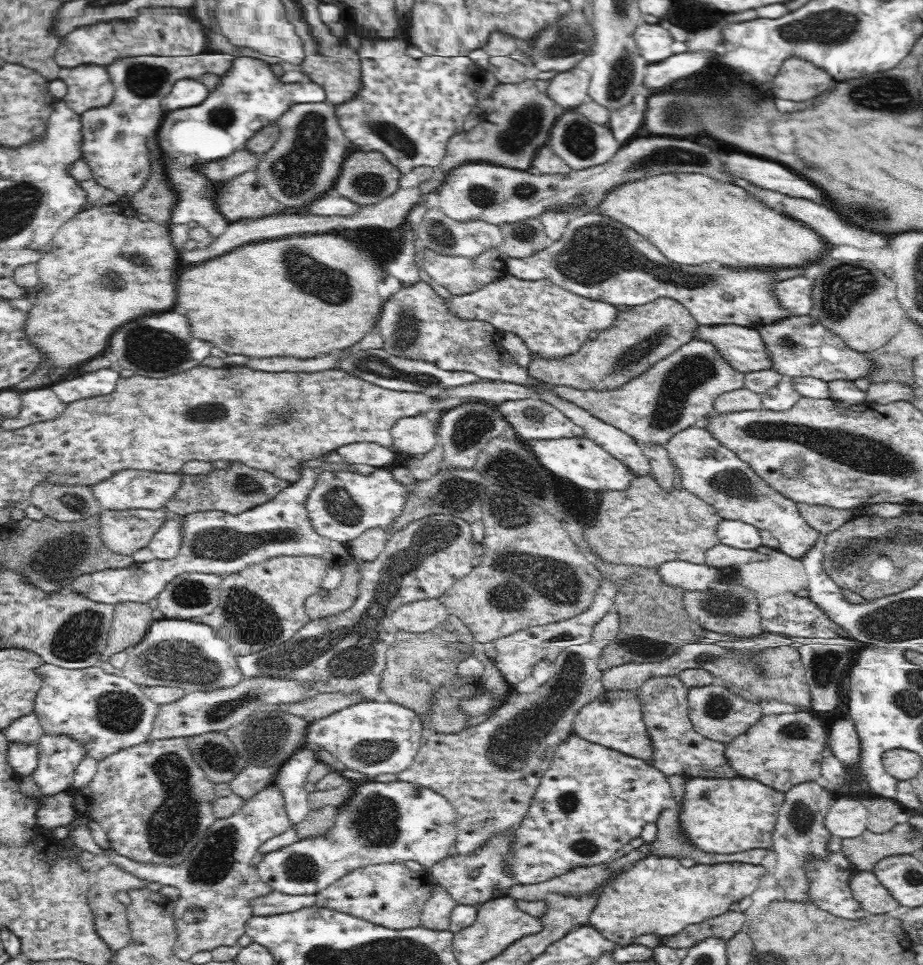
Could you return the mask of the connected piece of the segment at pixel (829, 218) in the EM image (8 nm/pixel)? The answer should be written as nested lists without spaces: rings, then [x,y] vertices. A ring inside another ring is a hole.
[[[784,195],[781,204],[784,214],[792,219],[800,220],[818,237],[822,237],[826,244],[830,242],[830,246],[831,244],[846,246],[848,242],[852,242],[852,246],[858,250],[868,250],[872,246],[884,246],[884,248],[888,246],[888,240],[882,234],[850,226],[836,212],[820,204],[814,204],[810,200]]]

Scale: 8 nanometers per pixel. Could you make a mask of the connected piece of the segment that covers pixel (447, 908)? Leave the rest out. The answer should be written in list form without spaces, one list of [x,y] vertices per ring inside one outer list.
[[[439,886],[432,887],[432,895],[421,909],[421,926],[432,930],[449,930],[449,914],[455,902]]]

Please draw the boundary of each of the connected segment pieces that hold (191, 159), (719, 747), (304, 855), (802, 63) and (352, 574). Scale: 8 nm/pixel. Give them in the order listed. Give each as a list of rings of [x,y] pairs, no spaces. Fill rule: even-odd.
[[[244,55],[234,56],[230,68],[220,78],[220,86],[209,91],[206,100],[199,105],[170,112],[157,130],[166,174],[178,197],[170,224],[188,225],[194,220],[209,233],[209,241],[222,236],[230,223],[222,212],[218,212],[216,185],[201,172],[201,168],[244,149],[256,132],[273,124],[296,104],[326,100],[325,90],[319,84],[286,83],[265,61]]]
[[[664,676],[648,679],[636,691],[646,728],[653,742],[654,755],[647,762],[660,769],[667,777],[680,774],[686,778],[741,778],[726,760],[727,744],[702,737],[691,724],[690,706],[687,702],[689,690],[690,688],[679,680],[679,676]]]
[[[397,780],[361,782],[353,796],[342,804],[336,816],[336,824],[324,836],[298,840],[290,846],[274,850],[264,855],[257,865],[258,875],[274,891],[286,895],[316,895],[328,888],[344,875],[364,865],[386,864],[392,861],[414,860],[424,866],[423,874],[429,875],[431,866],[446,858],[450,846],[455,844],[457,816],[450,801],[431,788],[419,784]]]
[[[788,58],[772,82],[772,92],[784,100],[810,100],[834,84],[834,78],[802,58]]]
[[[352,556],[345,565],[340,566],[343,579],[337,588],[331,591],[321,588],[306,598],[304,607],[310,620],[340,614],[354,604],[358,596],[358,582],[362,580],[358,573],[362,562],[362,559]]]

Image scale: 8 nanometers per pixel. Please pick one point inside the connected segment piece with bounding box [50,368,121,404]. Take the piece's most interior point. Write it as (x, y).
(102, 382)

